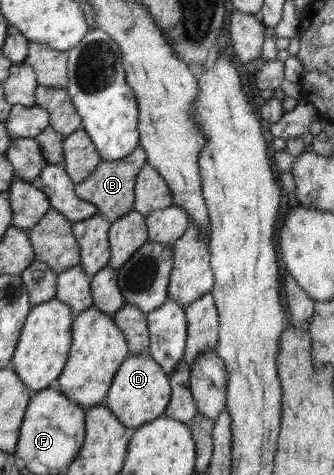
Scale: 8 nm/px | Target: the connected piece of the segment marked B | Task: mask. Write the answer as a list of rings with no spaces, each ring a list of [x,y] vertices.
[[[137,146],[137,149],[125,158],[101,161],[83,182],[74,185],[75,194],[81,200],[94,204],[98,208],[98,214],[112,223],[134,210],[136,176],[146,163],[145,151],[141,146]]]

